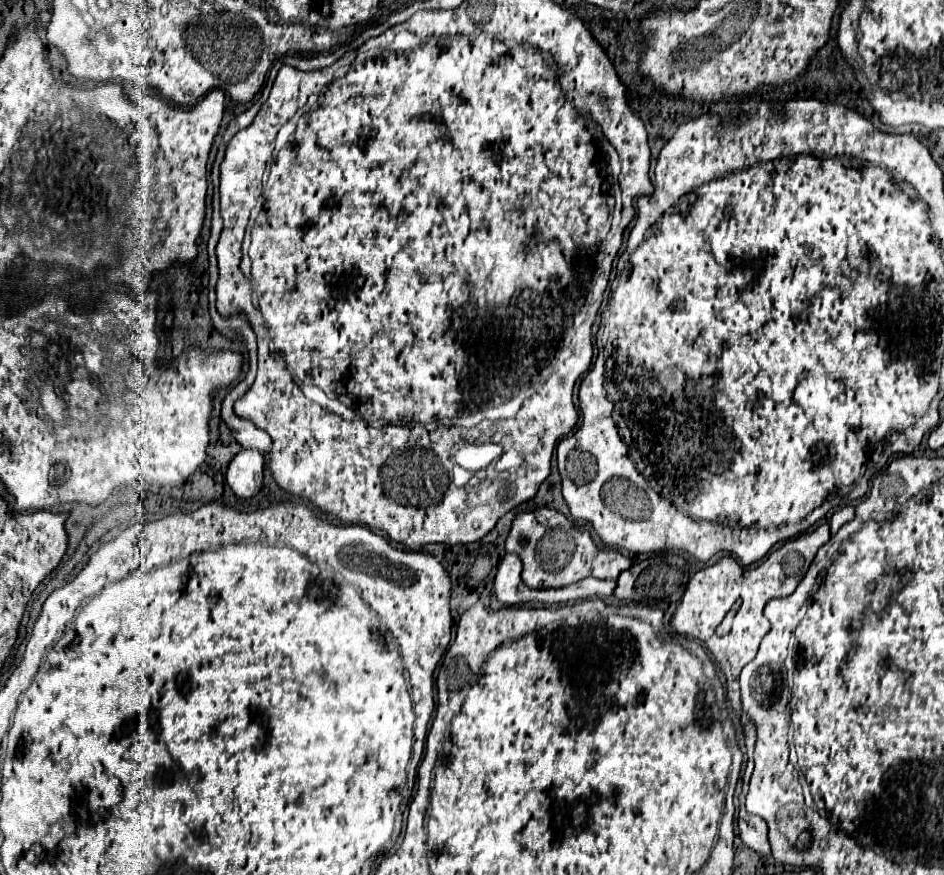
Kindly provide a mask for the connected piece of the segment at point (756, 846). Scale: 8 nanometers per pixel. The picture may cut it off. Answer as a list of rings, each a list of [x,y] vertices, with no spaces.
[[[743,808],[739,810],[739,830],[741,830],[741,840],[745,846],[749,846],[751,850],[769,856],[771,854],[771,846],[769,846],[769,838],[767,838],[767,822],[759,816],[751,816],[749,812],[745,812]]]

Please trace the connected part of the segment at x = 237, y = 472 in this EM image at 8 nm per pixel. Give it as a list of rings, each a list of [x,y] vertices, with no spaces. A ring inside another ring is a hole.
[[[241,450],[231,460],[227,470],[227,484],[241,500],[249,500],[259,492],[263,484],[263,466],[263,454],[251,450]]]

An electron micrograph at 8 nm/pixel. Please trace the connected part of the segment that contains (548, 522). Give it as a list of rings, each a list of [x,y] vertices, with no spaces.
[[[537,508],[533,512],[517,514],[513,520],[509,538],[507,538],[507,552],[519,554],[523,562],[523,582],[529,588],[561,588],[581,578],[593,576],[601,580],[615,580],[619,572],[631,566],[631,560],[625,558],[621,552],[605,550],[593,544],[589,532],[585,528],[577,528],[575,522],[567,520],[561,512],[551,508]]]

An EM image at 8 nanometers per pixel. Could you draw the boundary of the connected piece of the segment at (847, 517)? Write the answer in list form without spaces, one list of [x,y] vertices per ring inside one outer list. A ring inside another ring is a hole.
[[[845,506],[843,510],[835,512],[835,514],[831,516],[831,520],[829,520],[829,524],[831,524],[831,532],[837,534],[837,530],[839,530],[843,524],[851,522],[853,518],[855,518],[855,508],[853,508],[853,506]]]

